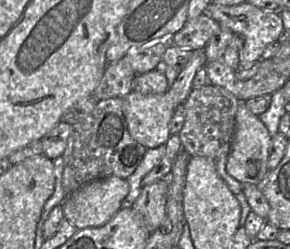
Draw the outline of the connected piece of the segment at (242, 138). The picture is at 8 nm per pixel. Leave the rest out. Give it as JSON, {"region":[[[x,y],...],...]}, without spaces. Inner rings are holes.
{"region":[[[245,101],[239,102],[234,135],[226,158],[228,174],[243,185],[258,185],[269,172],[268,160],[271,141],[272,137],[259,116],[247,108]]]}

